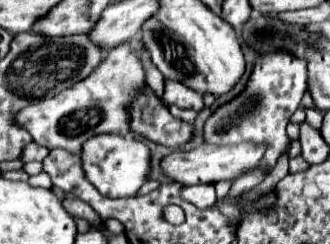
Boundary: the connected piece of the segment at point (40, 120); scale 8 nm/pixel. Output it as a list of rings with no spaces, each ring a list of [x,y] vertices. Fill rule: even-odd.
[[[132,38],[118,48],[112,48],[102,64],[86,78],[74,84],[72,88],[60,92],[54,98],[42,100],[24,108],[18,114],[18,124],[26,128],[34,142],[46,148],[64,148],[68,152],[80,154],[86,140],[100,134],[120,134],[126,136],[130,132],[130,106],[132,102],[142,96],[148,88],[146,84],[146,70],[138,52],[148,54],[144,42],[140,38]]]

